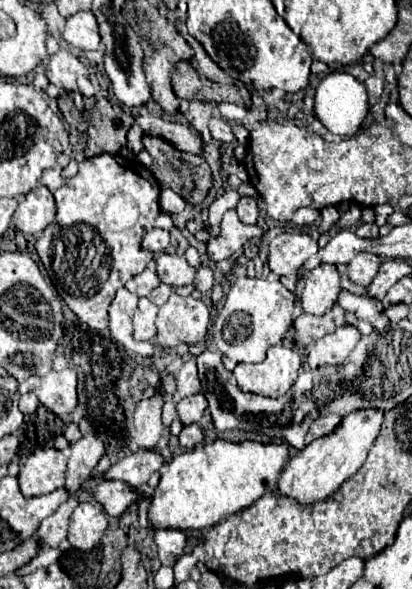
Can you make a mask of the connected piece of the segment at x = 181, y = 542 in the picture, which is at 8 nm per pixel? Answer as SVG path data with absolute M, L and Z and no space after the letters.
M156 528L154 542L158 546L158 558L160 558L162 566L174 566L176 558L180 558L184 554L187 536L182 530Z

